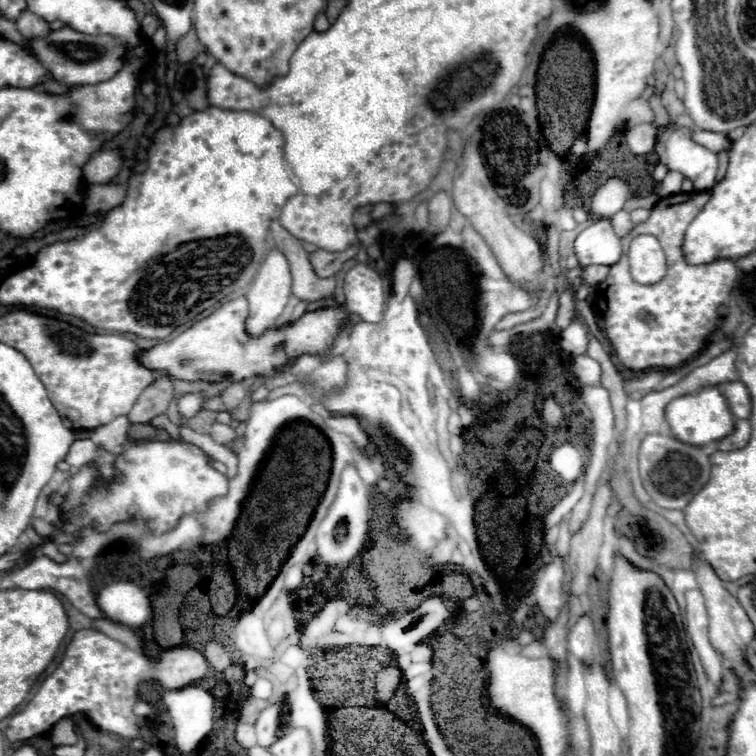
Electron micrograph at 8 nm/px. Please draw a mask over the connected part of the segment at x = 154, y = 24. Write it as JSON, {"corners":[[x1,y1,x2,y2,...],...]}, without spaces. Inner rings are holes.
{"corners":[[148,13,148,15,142,19,142,35,144,35,144,37,152,37,158,27,160,27,160,25,158,25,158,19,156,19,154,15]]}

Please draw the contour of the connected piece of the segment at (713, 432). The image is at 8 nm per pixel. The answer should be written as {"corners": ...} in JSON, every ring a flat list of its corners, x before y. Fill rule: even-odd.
{"corners":[[704,387,692,395,682,395,672,399,664,409,670,431,676,439,688,445,708,445,712,441,720,441,734,429,734,415,728,411,728,403,718,387]]}

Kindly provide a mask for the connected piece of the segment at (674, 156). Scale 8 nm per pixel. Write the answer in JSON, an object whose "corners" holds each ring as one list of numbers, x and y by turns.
{"corners":[[674,129,666,141,666,165,680,171,694,183,696,191,710,191,716,183,718,157,710,149,696,145,688,129]]}

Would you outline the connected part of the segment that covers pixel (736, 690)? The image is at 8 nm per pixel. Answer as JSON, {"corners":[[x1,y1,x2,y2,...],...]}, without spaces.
{"corners":[[726,669,722,689,714,697,714,705,724,705,724,703,730,703,730,701,736,701,740,697,740,693,742,693,740,677,736,677,730,669]]}

